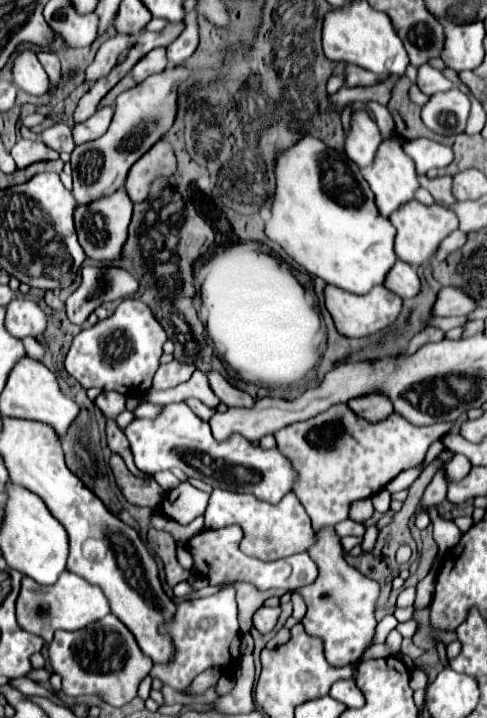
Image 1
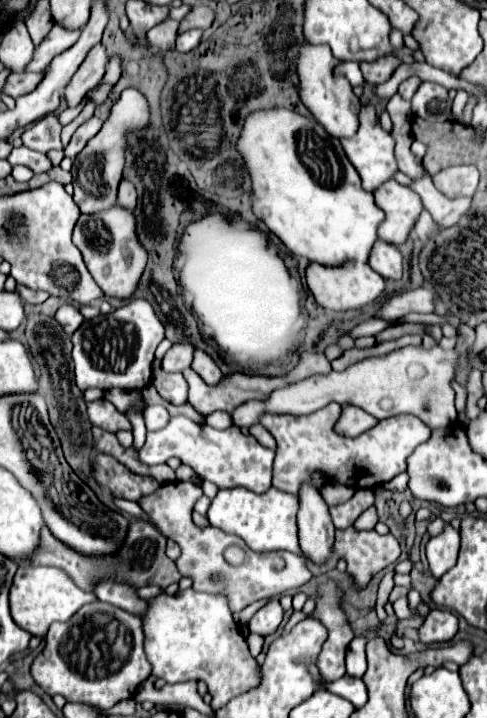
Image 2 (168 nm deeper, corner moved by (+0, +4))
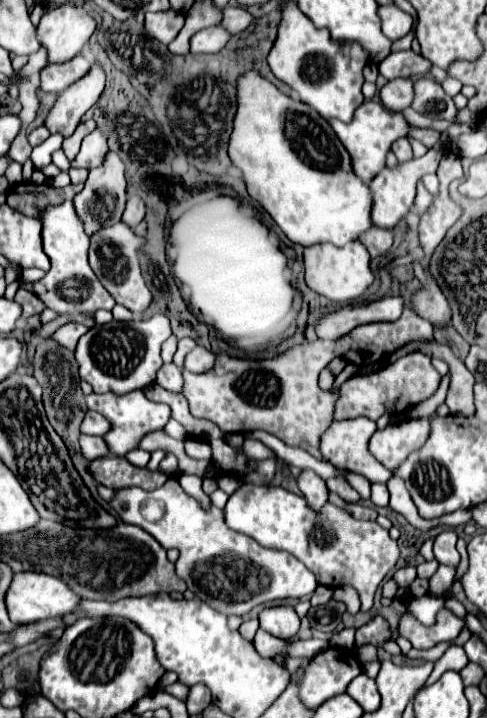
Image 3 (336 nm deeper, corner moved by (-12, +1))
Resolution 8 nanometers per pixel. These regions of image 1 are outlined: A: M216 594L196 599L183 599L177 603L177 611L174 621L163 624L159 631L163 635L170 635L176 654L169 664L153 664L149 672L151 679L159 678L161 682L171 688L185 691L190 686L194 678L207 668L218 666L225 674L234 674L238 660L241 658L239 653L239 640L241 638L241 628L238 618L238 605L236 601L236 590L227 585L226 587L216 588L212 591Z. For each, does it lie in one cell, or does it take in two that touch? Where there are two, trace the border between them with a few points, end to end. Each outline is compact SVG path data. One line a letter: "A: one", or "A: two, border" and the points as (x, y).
A: one

